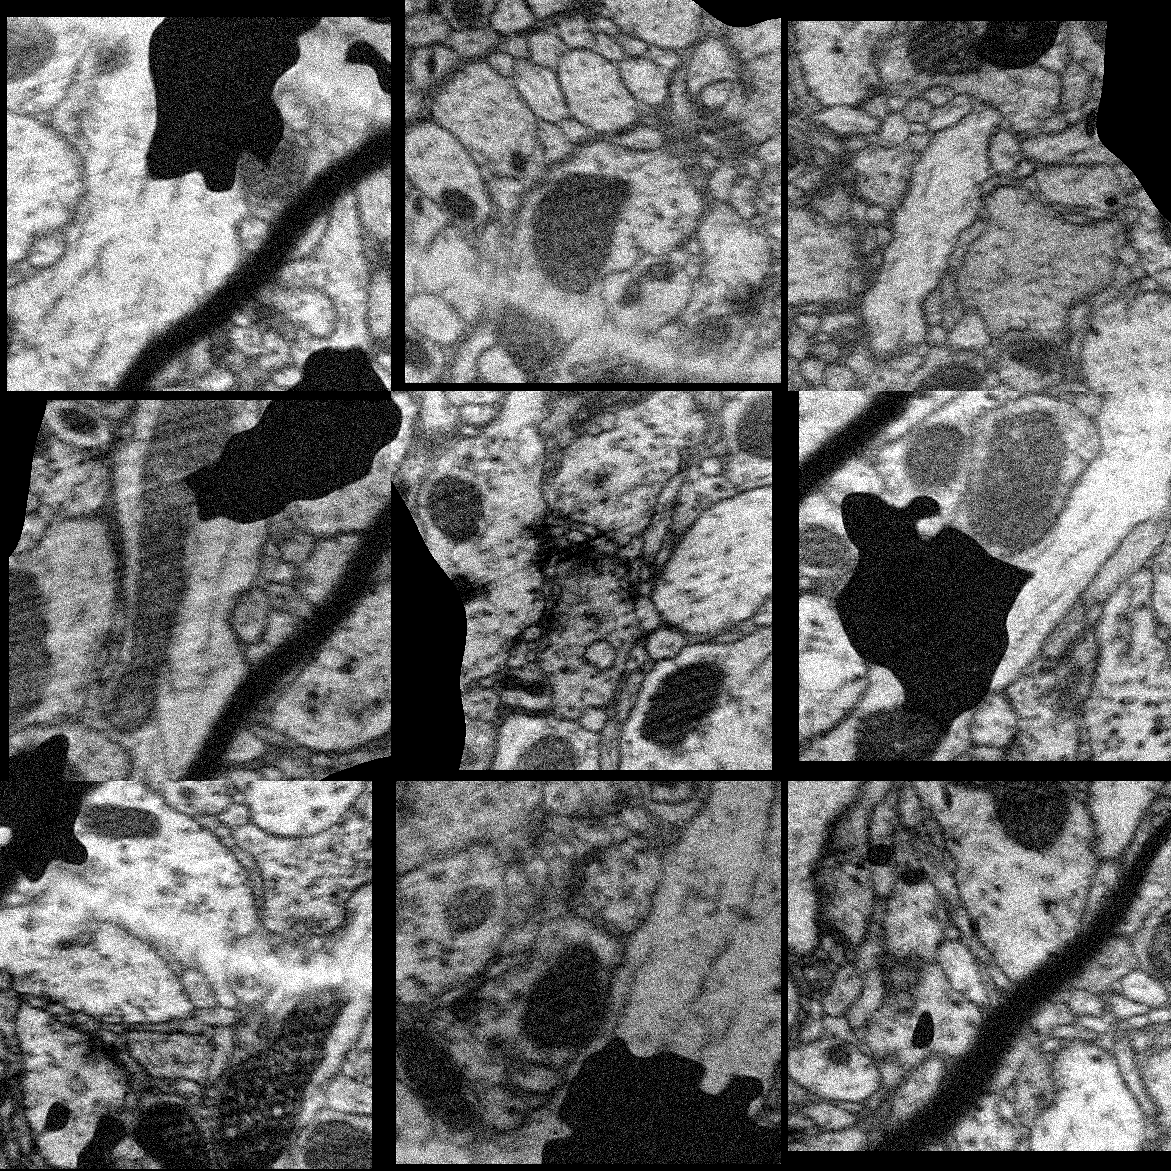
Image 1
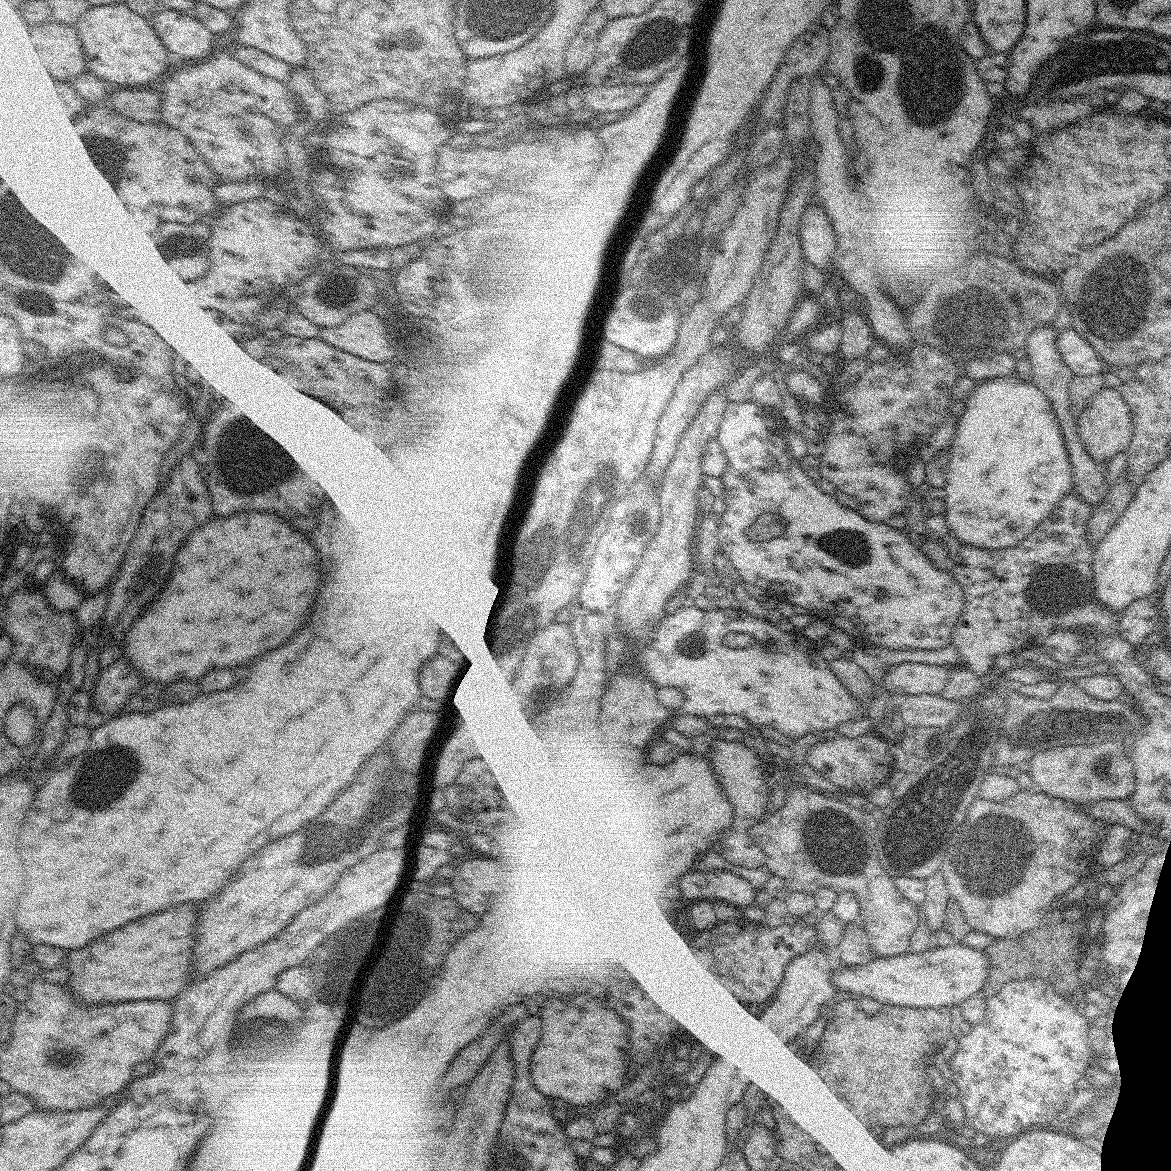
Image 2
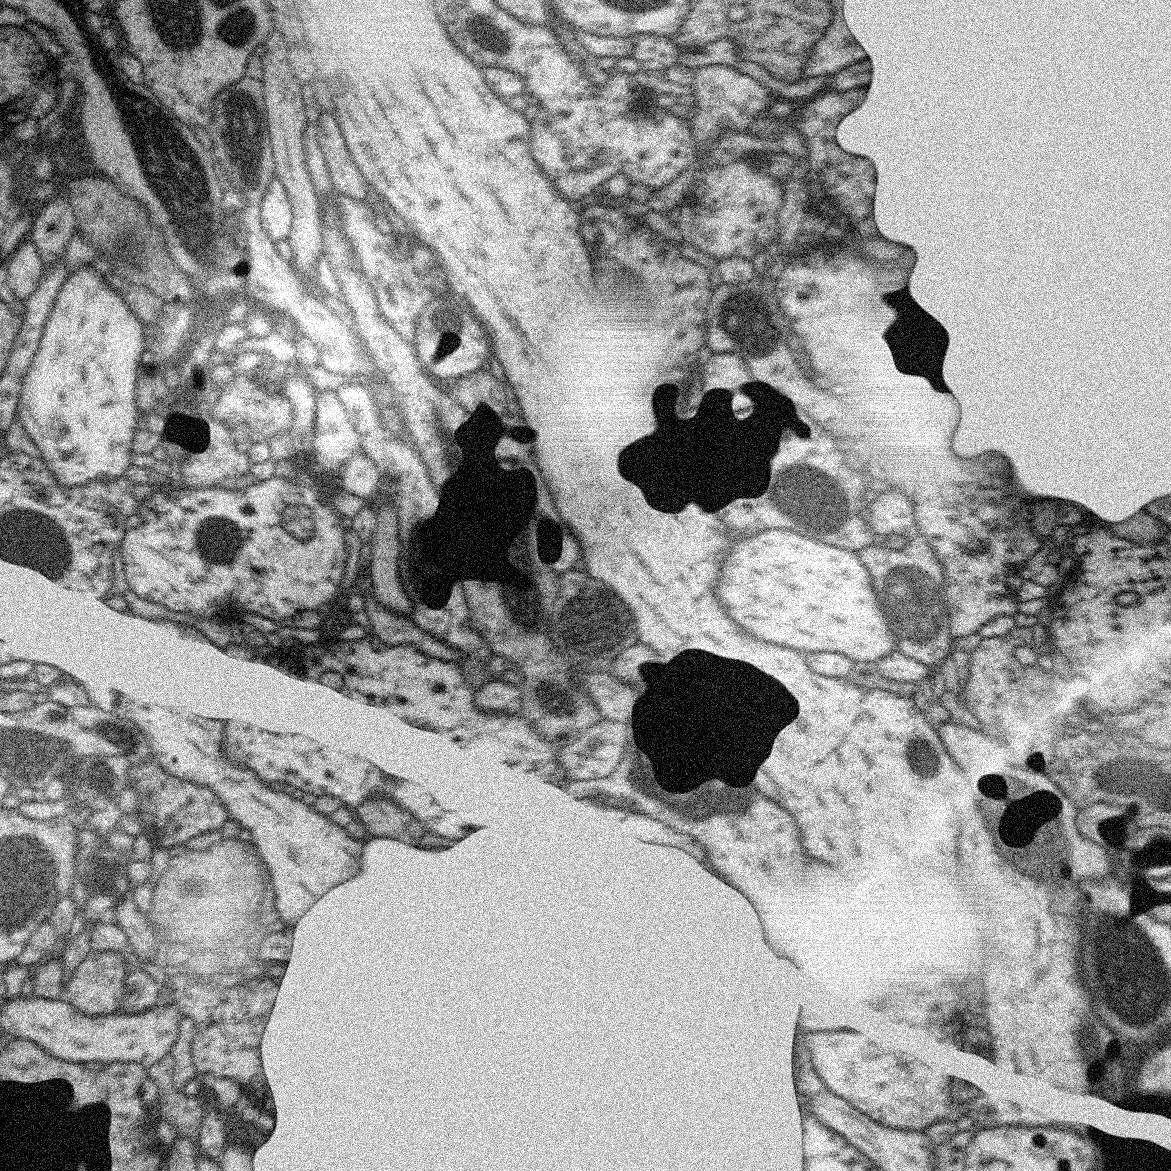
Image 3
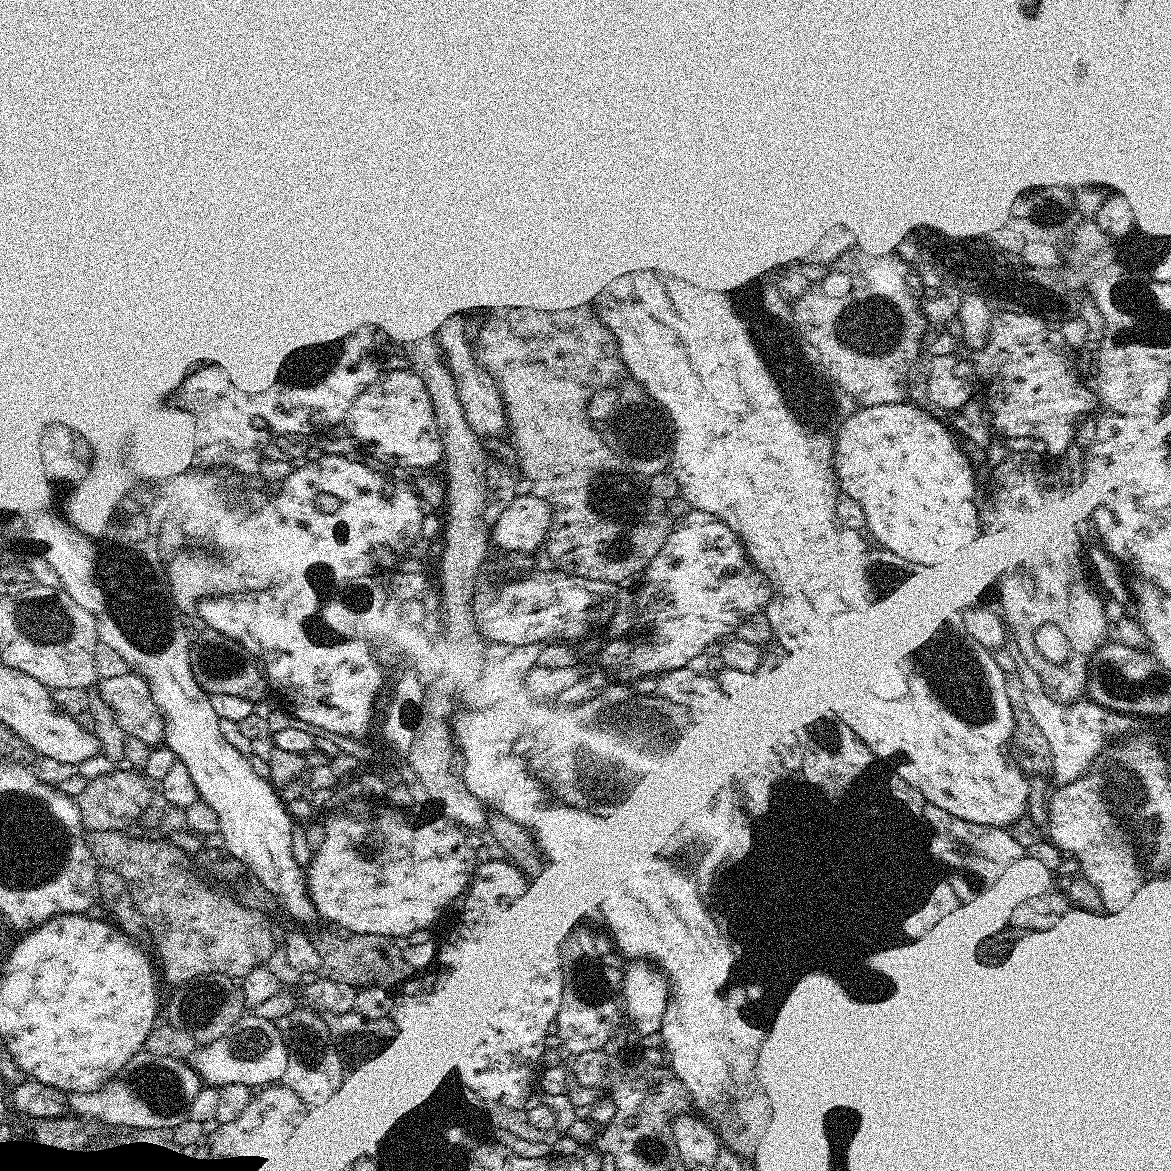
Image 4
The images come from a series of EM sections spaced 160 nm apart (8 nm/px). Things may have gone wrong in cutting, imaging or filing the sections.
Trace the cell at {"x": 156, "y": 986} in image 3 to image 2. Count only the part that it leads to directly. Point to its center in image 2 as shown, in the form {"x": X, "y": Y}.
{"x": 855, "y": 948}

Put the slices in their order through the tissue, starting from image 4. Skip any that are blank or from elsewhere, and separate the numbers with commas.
4, 1, 2, 3

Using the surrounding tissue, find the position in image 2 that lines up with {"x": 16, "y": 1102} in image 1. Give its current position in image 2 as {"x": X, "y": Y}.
{"x": 689, "y": 813}

